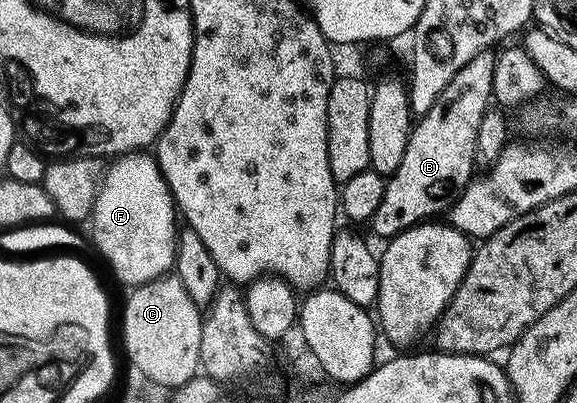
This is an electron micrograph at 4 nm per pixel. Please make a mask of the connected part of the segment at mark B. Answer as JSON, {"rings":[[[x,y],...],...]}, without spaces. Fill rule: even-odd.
{"rings":[[[490,50],[476,53],[444,86],[432,110],[411,127],[408,146],[400,166],[386,180],[384,198],[376,206],[368,227],[381,238],[398,235],[414,224],[429,221],[458,199],[476,172],[474,155],[478,149],[480,118],[491,105],[494,94],[492,74],[495,53]]]}

